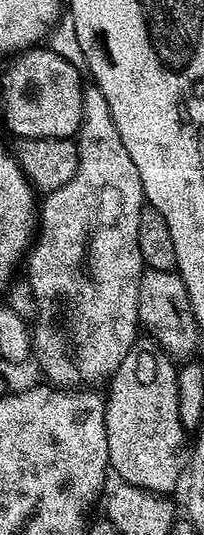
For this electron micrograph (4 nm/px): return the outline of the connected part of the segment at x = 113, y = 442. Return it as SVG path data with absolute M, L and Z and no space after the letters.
M139 340L124 355L124 363L109 378L109 385L110 393L105 398L110 469L118 472L127 485L173 494L188 469L188 430L180 423L175 362L153 340Z

